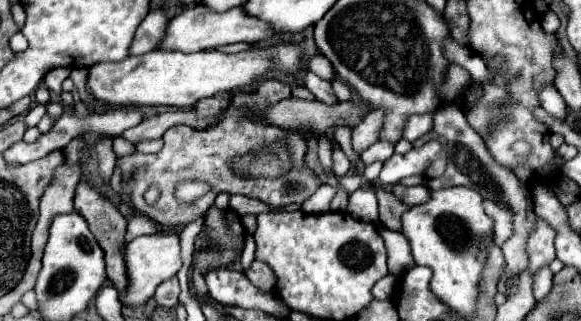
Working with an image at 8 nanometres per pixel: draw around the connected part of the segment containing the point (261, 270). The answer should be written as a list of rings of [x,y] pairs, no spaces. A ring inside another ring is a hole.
[[[252,262],[250,268],[246,270],[246,276],[248,276],[248,280],[250,280],[256,288],[260,288],[260,290],[264,290],[264,292],[272,292],[274,286],[276,286],[276,276],[274,276],[272,270],[268,270],[266,264]]]

